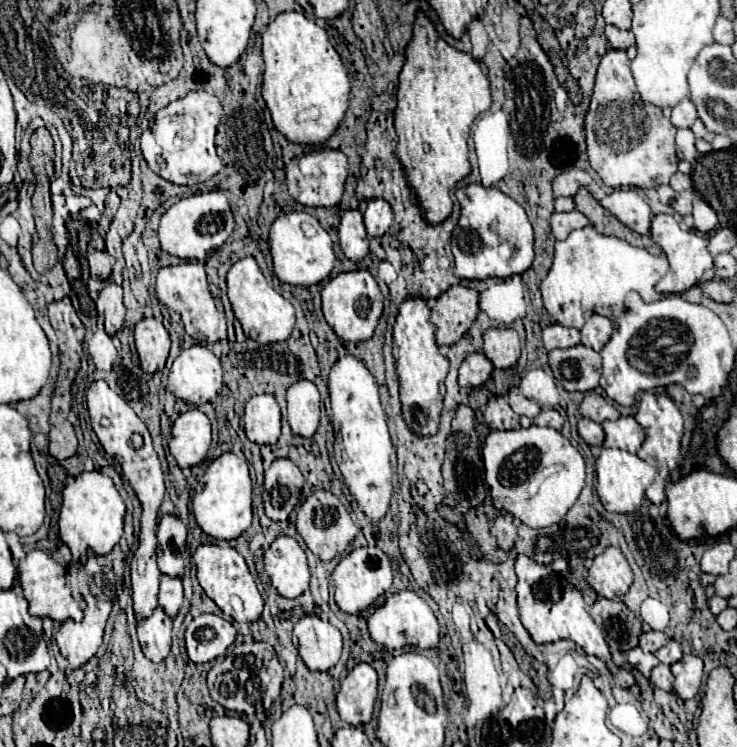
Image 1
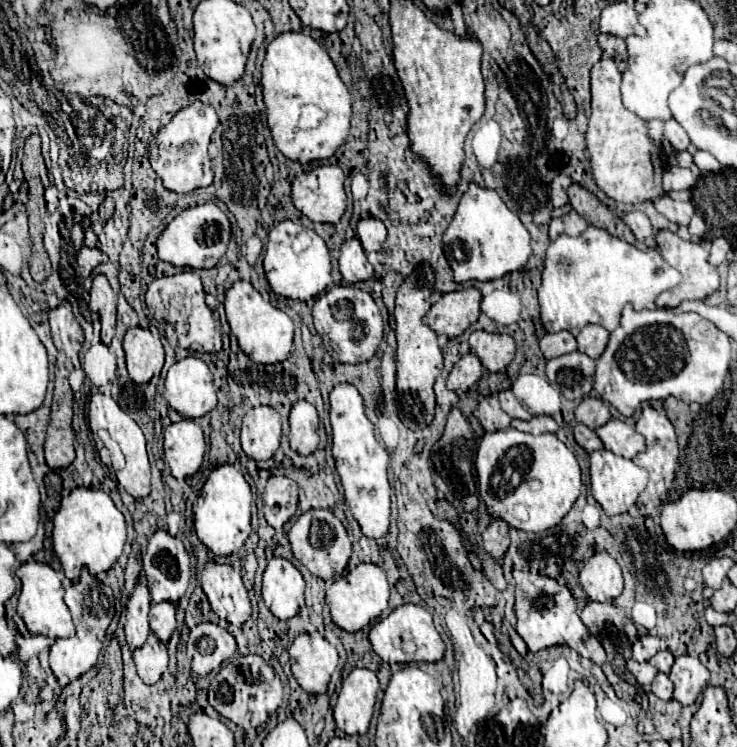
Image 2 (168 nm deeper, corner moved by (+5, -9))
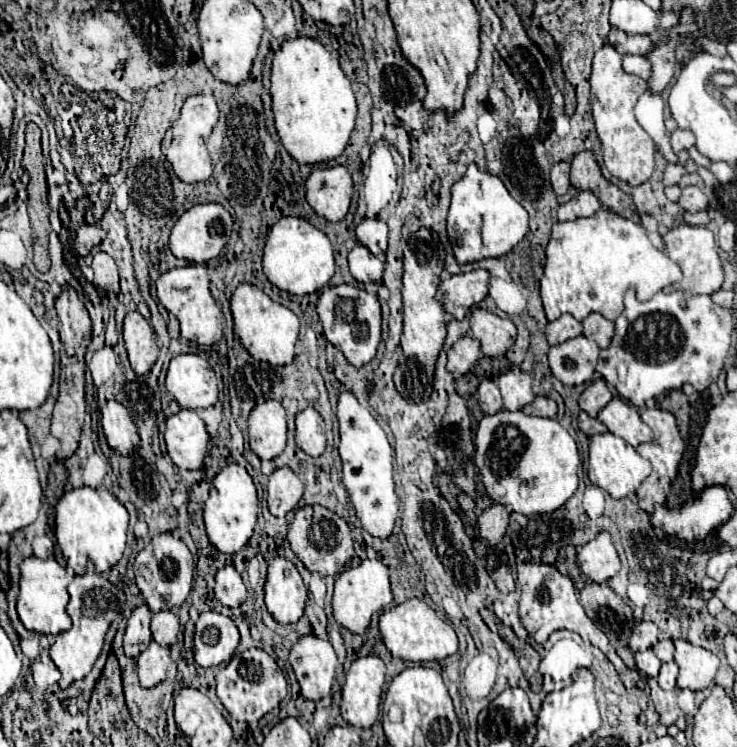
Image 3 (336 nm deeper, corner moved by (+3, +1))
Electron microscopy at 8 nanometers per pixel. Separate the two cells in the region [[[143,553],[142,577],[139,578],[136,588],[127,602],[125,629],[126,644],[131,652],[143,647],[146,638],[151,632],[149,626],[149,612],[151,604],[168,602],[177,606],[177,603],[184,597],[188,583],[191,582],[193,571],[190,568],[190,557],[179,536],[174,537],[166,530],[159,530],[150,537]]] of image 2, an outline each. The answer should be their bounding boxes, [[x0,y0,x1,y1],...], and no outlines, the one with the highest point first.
[[142,530,193,606],[125,577,151,652]]

